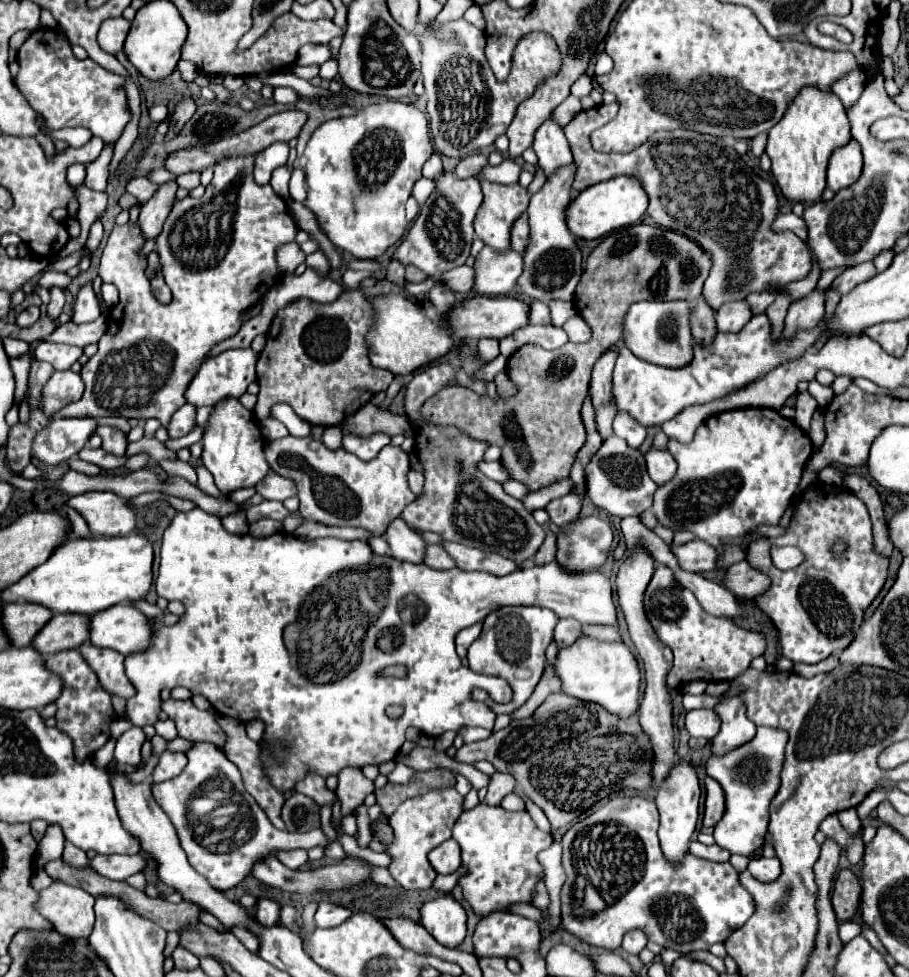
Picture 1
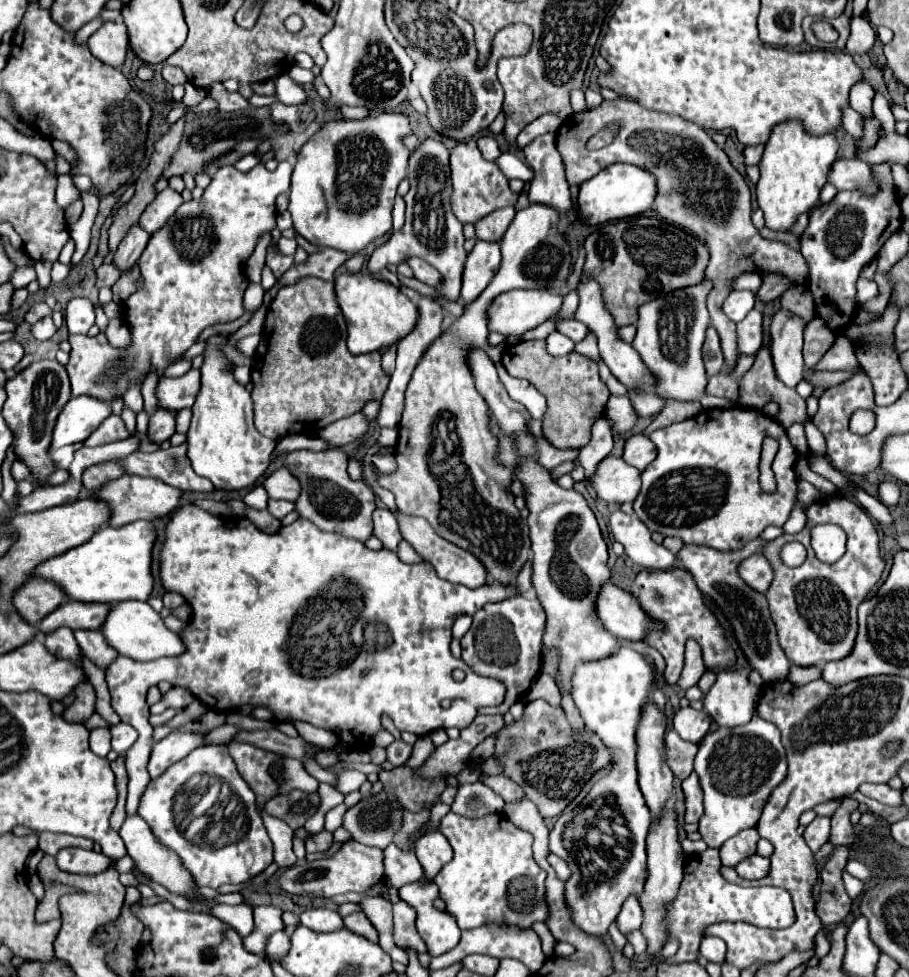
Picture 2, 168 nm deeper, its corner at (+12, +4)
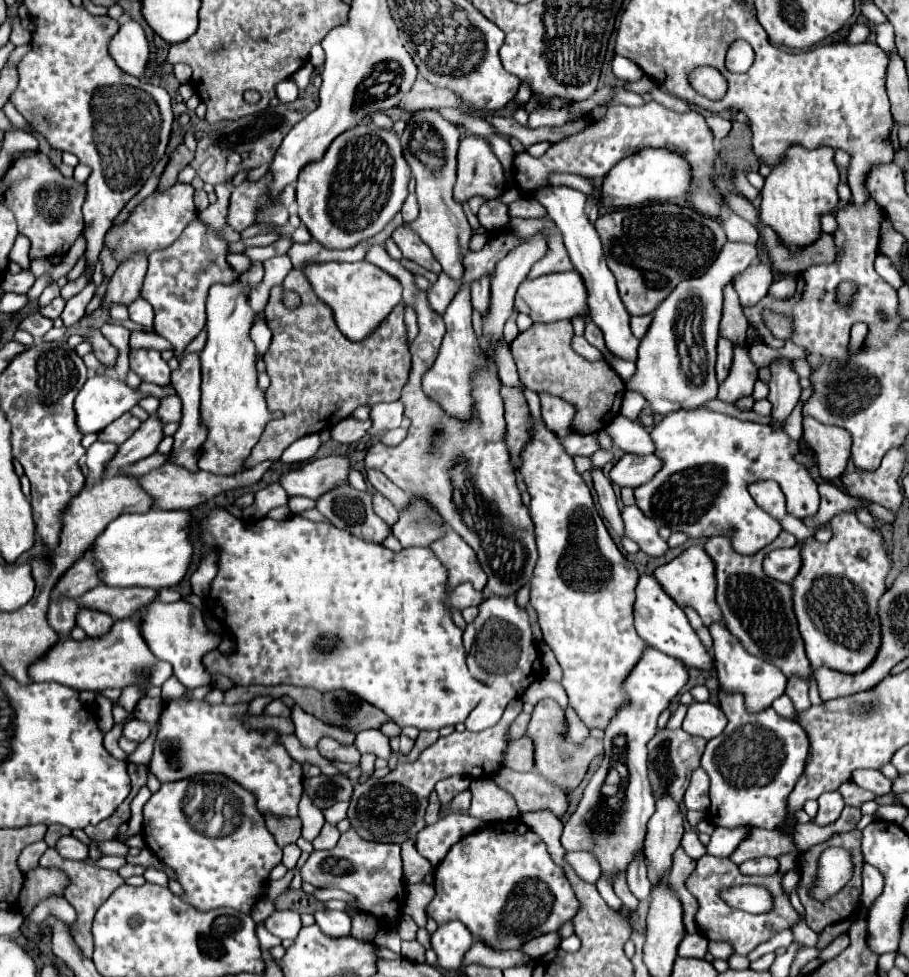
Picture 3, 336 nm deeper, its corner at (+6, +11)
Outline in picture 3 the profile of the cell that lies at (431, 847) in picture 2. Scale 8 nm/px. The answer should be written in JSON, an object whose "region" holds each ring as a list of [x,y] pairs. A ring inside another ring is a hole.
{"region":[[[446,815],[440,817],[434,825],[426,825],[418,837],[416,837],[416,849],[422,857],[426,857],[432,867],[438,865],[450,851],[450,847],[460,841],[460,837],[466,837],[466,833],[472,833],[474,829],[480,829],[484,823],[470,815]]]}

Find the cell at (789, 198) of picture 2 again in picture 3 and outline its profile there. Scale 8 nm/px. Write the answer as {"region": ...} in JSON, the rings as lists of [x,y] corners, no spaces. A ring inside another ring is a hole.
{"region":[[[792,145],[786,149],[786,155],[776,163],[766,177],[762,189],[760,217],[762,223],[770,225],[786,247],[792,251],[802,249],[820,235],[820,217],[832,213],[838,205],[838,167],[834,163],[834,149],[818,147],[804,149],[802,145]]]}

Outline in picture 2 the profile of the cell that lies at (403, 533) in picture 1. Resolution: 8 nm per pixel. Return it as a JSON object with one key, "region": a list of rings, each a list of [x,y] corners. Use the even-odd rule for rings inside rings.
{"region":[[[376,508],[372,520],[374,520],[374,536],[382,540],[384,548],[396,552],[396,546],[402,540],[402,536],[392,512],[388,508]]]}

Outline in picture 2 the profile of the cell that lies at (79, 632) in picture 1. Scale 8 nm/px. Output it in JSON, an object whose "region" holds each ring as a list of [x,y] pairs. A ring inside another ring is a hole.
{"region":[[[68,600],[60,604],[52,614],[48,614],[40,624],[40,632],[48,634],[60,626],[68,626],[72,630],[100,630],[106,616],[110,612],[110,604],[84,604],[78,600]]]}

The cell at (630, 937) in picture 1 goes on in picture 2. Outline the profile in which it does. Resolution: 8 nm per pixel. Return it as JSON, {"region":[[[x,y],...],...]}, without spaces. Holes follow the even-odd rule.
{"region":[[[628,896],[628,900],[624,902],[620,914],[618,914],[618,928],[622,934],[628,934],[632,930],[638,930],[642,924],[642,908],[636,896]]]}

